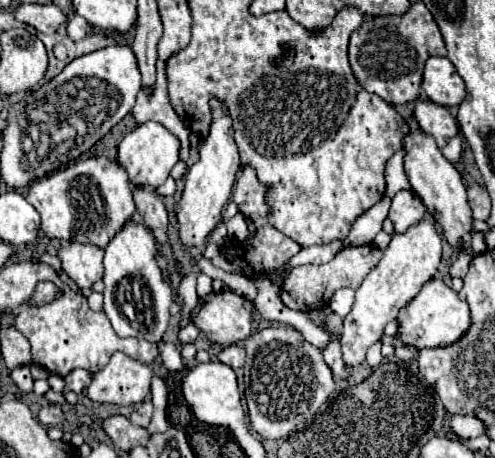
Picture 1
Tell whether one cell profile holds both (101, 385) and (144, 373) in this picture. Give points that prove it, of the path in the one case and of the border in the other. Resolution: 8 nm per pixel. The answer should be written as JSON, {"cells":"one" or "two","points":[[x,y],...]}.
{"cells":"one","points":[[123,379]]}

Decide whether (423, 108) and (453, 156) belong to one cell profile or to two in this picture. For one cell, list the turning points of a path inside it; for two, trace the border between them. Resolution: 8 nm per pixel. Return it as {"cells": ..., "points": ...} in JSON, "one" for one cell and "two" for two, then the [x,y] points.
{"cells":"two","points":[[441,149],[444,146],[446,146],[446,144],[451,139],[454,139],[457,135],[460,135]]}

